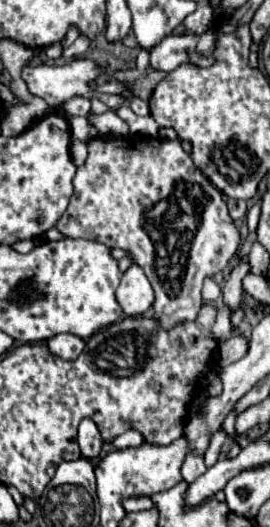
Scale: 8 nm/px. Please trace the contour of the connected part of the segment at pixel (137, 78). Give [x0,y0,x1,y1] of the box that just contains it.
[116,49,166,101]

